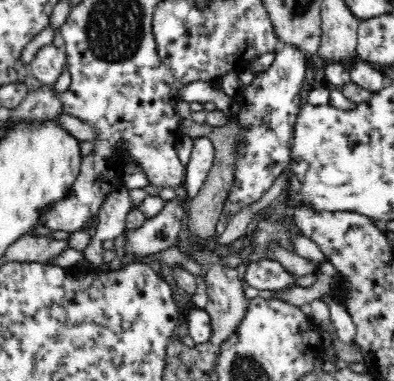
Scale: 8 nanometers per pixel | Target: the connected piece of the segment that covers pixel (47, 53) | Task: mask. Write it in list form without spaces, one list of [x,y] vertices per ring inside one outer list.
[[[51,44],[38,49],[28,69],[41,83],[54,85],[65,64],[67,64],[67,54],[60,52]]]

